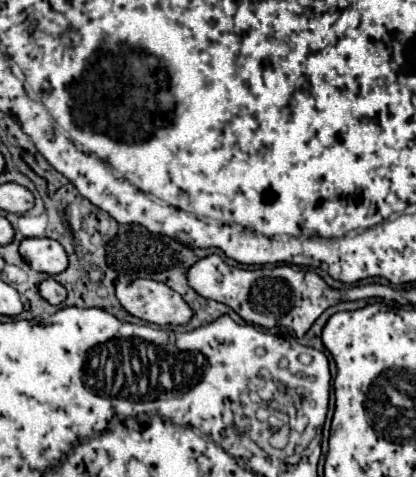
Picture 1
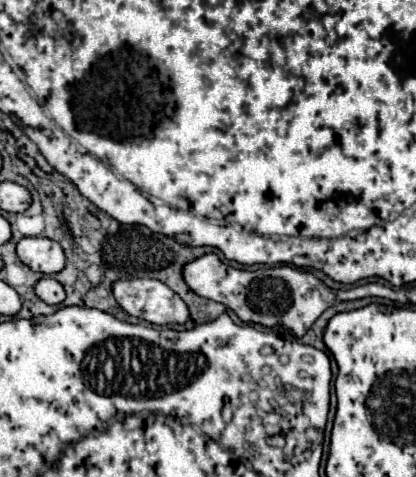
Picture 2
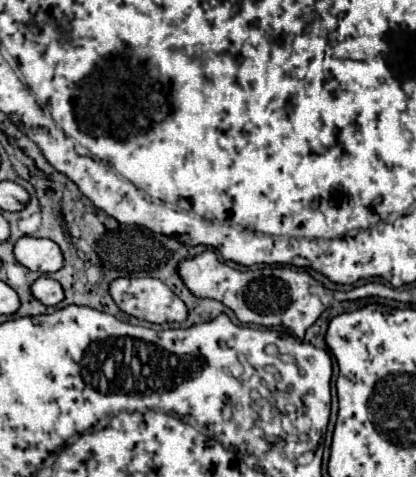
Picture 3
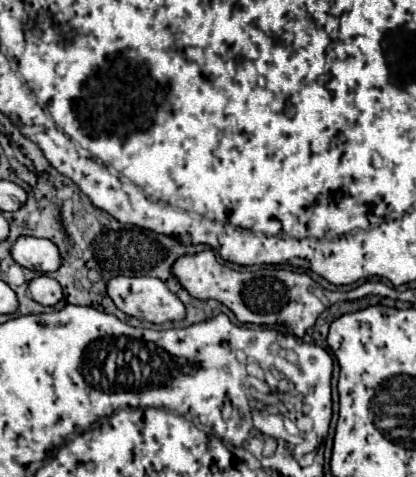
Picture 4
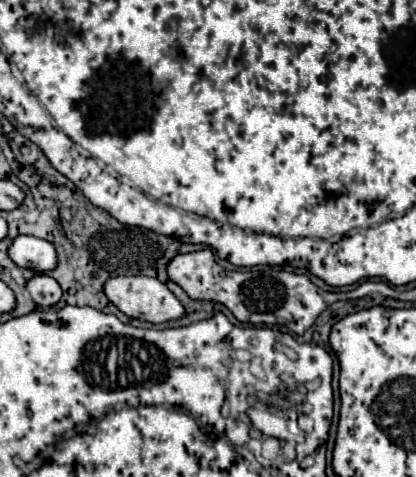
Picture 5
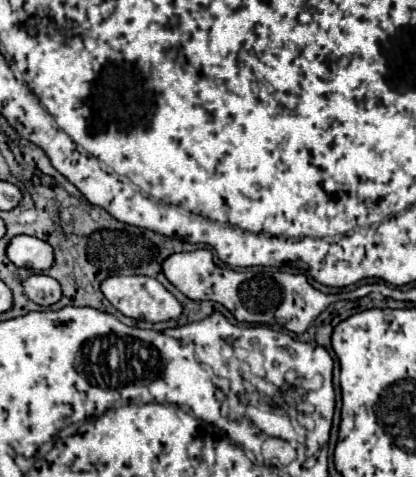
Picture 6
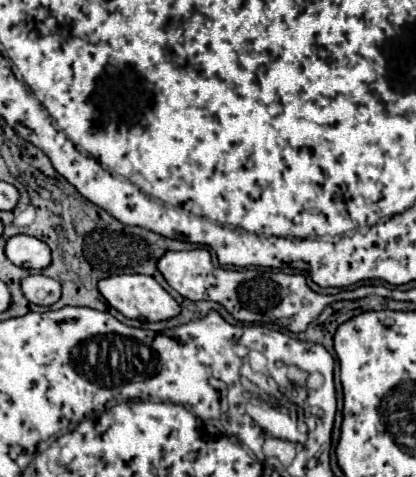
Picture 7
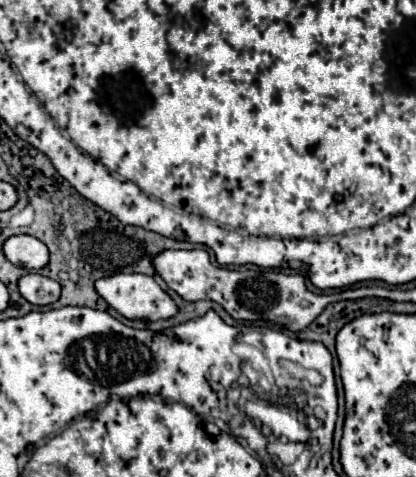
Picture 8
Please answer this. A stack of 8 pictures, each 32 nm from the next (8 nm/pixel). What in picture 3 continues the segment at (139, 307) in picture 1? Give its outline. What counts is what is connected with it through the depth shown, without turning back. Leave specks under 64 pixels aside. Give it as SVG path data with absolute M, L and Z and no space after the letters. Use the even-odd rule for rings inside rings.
M116 278L110 294L120 310L152 324L184 322L188 316L186 304L156 278Z

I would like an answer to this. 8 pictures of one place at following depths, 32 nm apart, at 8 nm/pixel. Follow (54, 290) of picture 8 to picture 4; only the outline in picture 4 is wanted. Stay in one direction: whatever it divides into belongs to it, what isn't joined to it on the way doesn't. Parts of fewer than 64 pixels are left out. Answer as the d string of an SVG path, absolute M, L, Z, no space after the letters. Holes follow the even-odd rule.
M46 274L38 276L36 280L32 280L28 290L30 290L30 296L36 302L40 302L42 306L54 306L54 304L58 304L62 300L60 284L54 278L46 276Z

